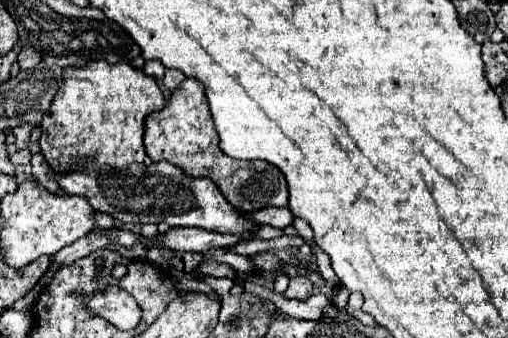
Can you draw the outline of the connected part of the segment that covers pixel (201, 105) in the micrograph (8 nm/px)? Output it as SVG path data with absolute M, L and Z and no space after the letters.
M186 78L170 96L162 110L146 116L144 146L152 162L166 160L182 168L188 176L206 176L216 180L224 198L242 212L260 210L266 206L286 206L288 186L284 174L270 162L264 160L234 160L224 156L218 146L218 132L212 122L210 106L204 96L204 88L196 78Z

